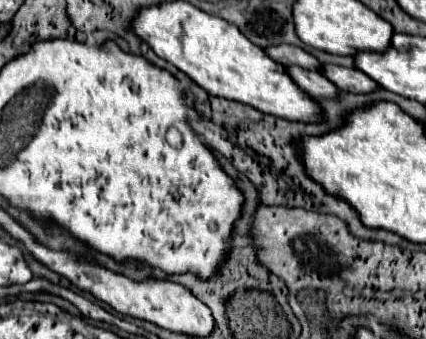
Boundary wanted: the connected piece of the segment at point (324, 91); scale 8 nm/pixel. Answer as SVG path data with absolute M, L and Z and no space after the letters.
M292 65L292 67L288 67L288 73L312 97L328 97L328 99L334 99L340 93L340 89L334 87L334 83L330 83L330 79L326 79L318 71L308 71L308 69L302 69L298 65Z

